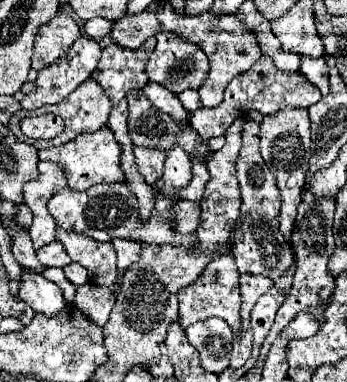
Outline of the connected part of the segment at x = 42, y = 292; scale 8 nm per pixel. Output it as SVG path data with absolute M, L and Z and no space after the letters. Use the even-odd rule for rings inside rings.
M21 273L19 297L25 303L29 303L37 313L43 313L47 317L57 315L67 305L61 289L53 281L41 277L39 273Z

